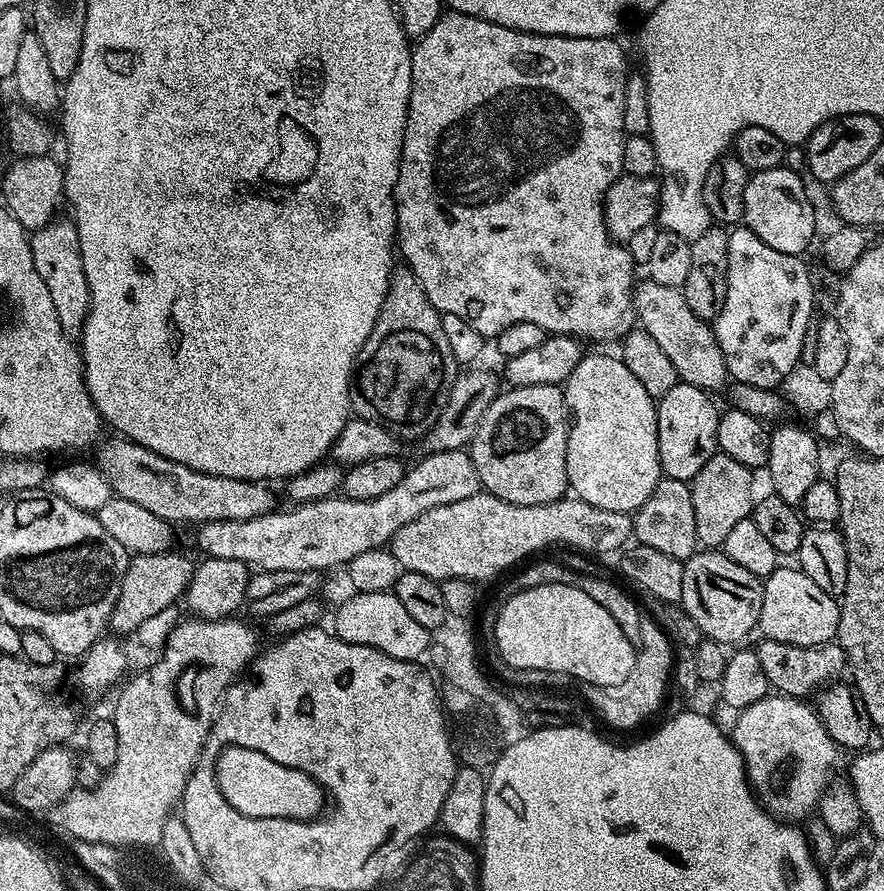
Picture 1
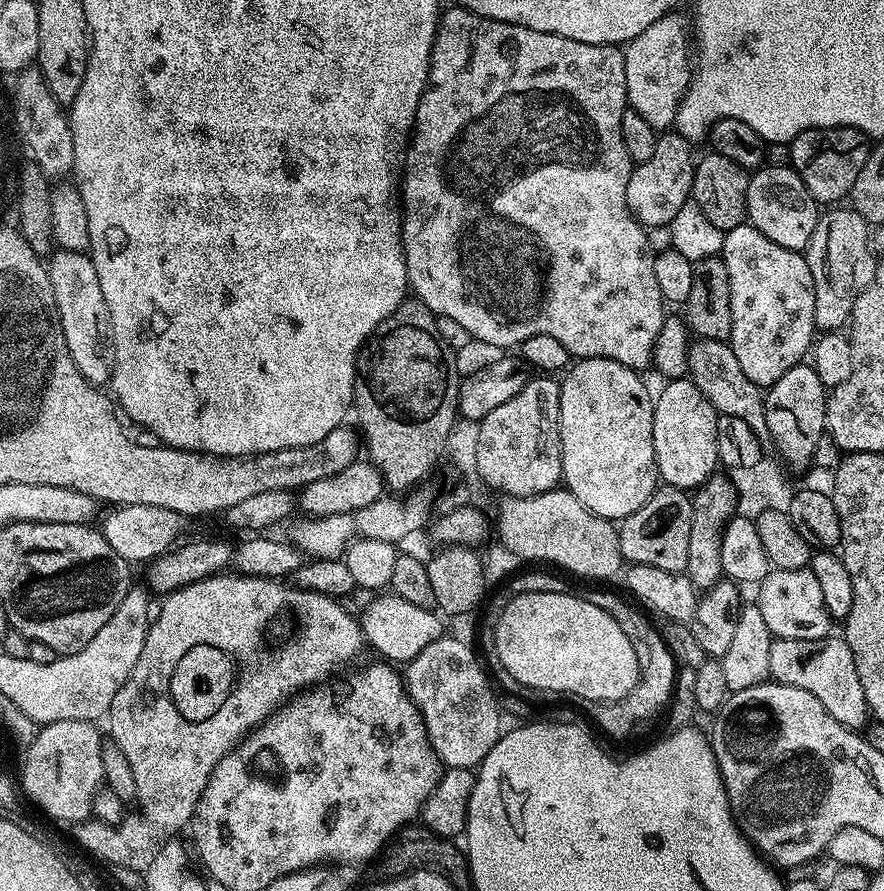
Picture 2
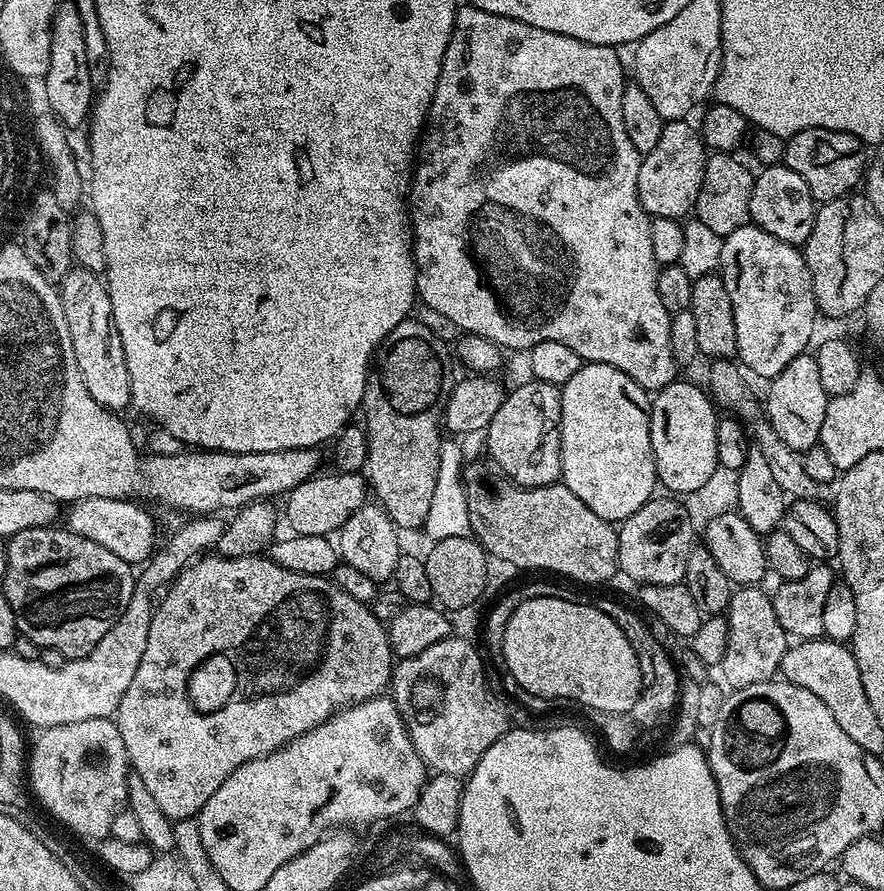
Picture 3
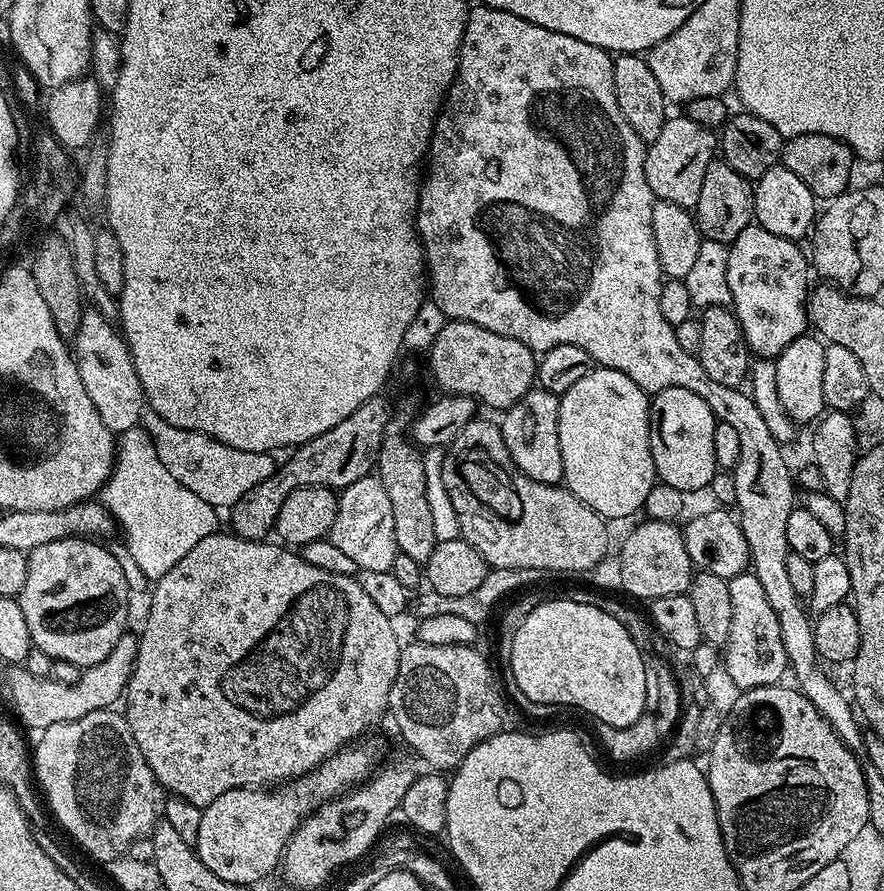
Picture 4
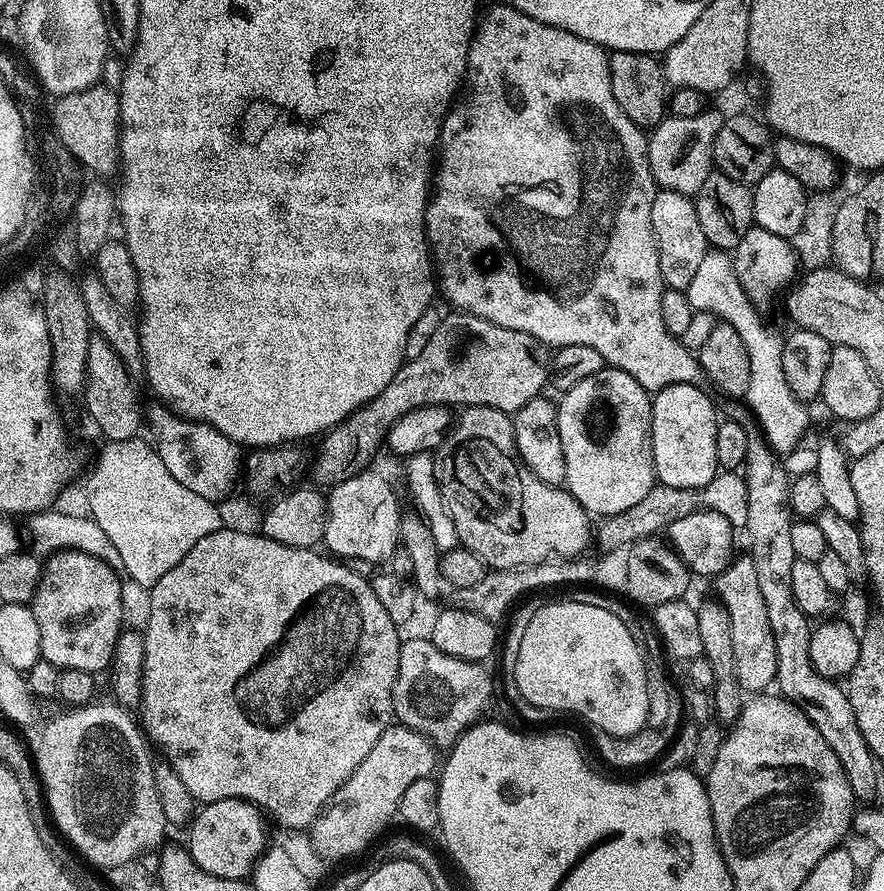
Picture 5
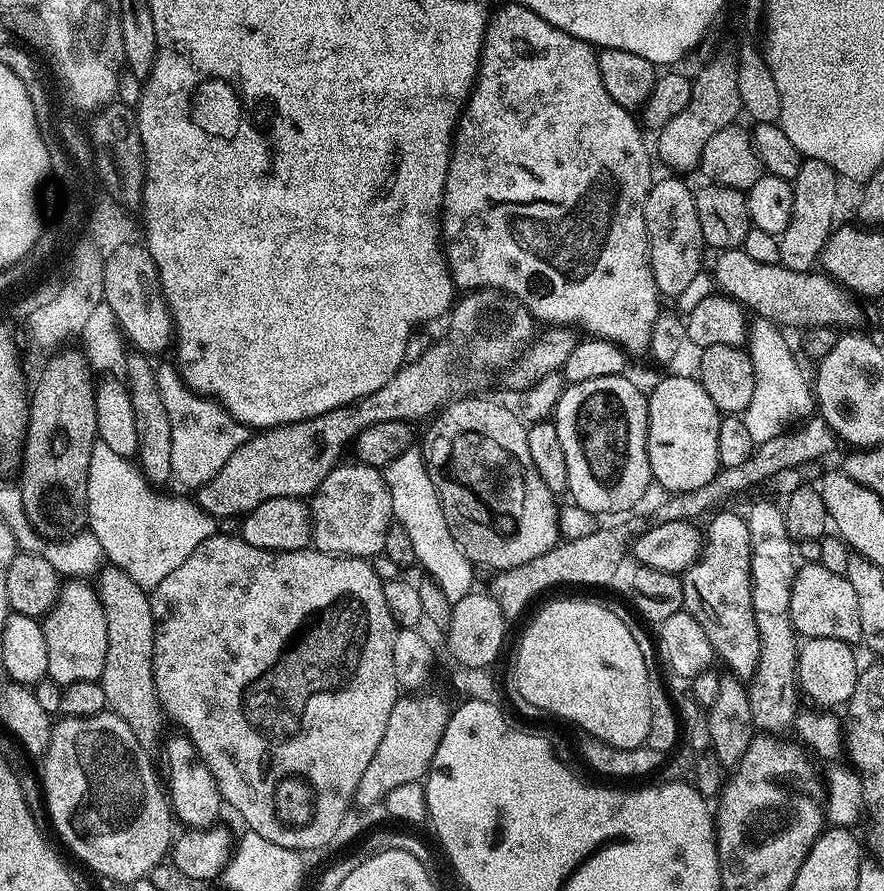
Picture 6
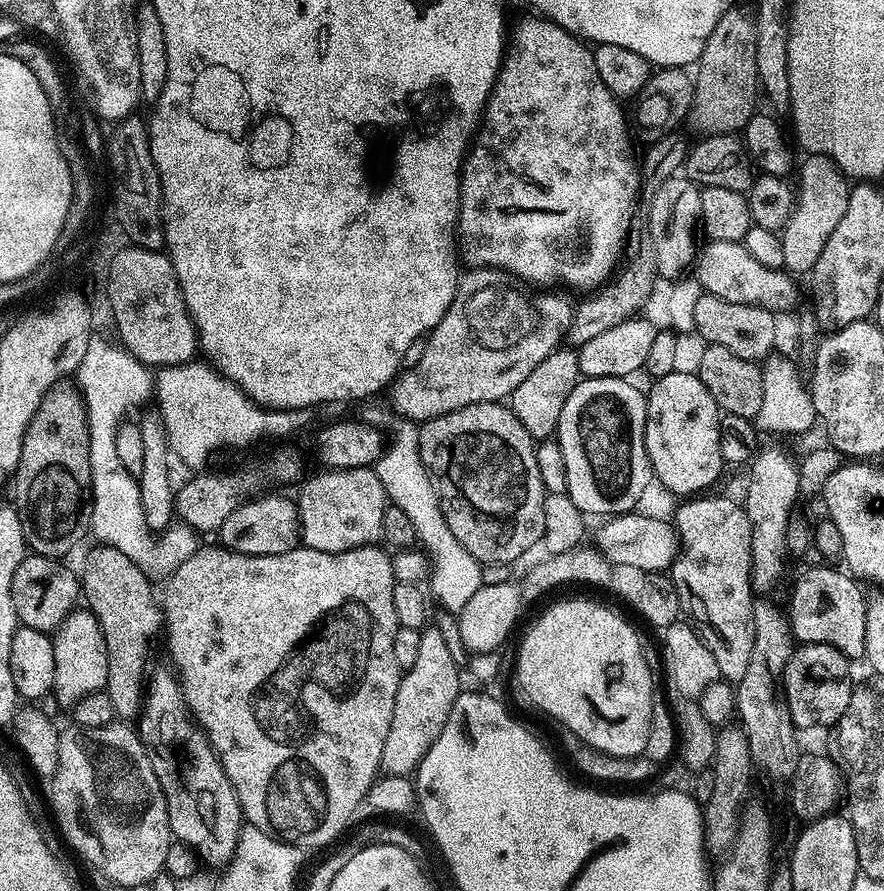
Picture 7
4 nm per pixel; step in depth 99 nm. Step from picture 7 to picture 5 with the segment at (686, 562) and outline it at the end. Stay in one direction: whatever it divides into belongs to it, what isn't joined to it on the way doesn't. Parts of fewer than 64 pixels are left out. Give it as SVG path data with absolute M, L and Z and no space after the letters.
M737 555L715 577L719 603L728 612L730 634L733 635L734 659L737 679L743 691L760 694L773 687L778 666L778 650L774 646L774 630L770 630L770 618L766 618L766 602L762 602L762 590L758 586L758 570L754 570L751 555Z

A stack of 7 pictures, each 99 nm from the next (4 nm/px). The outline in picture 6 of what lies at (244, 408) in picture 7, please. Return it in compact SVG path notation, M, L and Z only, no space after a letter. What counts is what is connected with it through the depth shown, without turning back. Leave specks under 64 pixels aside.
M157 363L156 377L158 390L162 390L162 402L166 402L166 414L170 414L170 466L173 477L177 481L180 479L191 490L198 490L210 482L214 474L226 466L230 454L248 440L249 429L215 401L189 391L173 363Z

